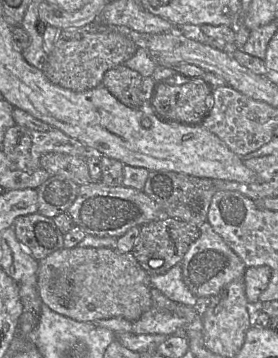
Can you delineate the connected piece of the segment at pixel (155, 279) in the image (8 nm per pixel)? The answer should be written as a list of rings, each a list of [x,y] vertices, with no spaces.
[[[177,264],[166,273],[149,276],[151,286],[174,302],[202,310],[209,298],[194,296],[182,278],[182,265]]]

